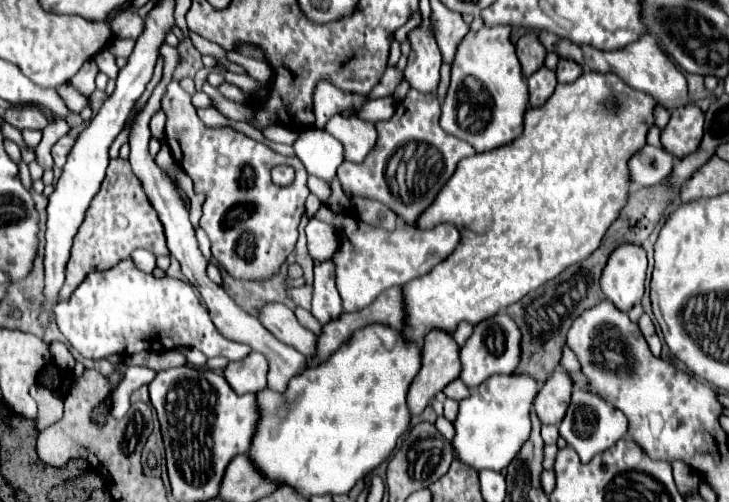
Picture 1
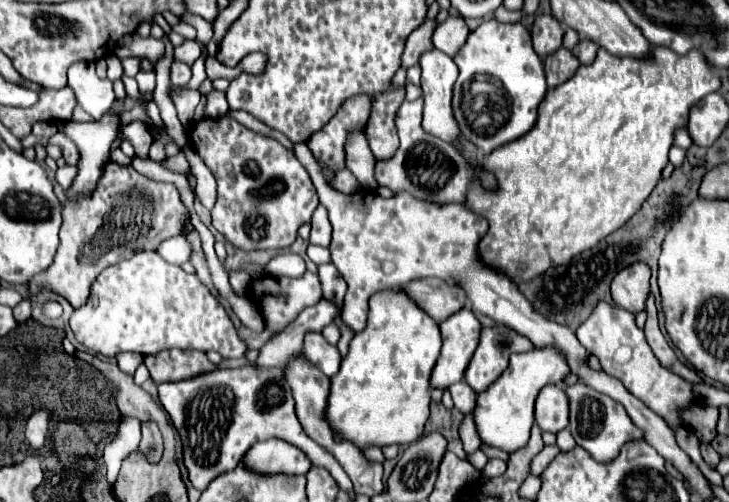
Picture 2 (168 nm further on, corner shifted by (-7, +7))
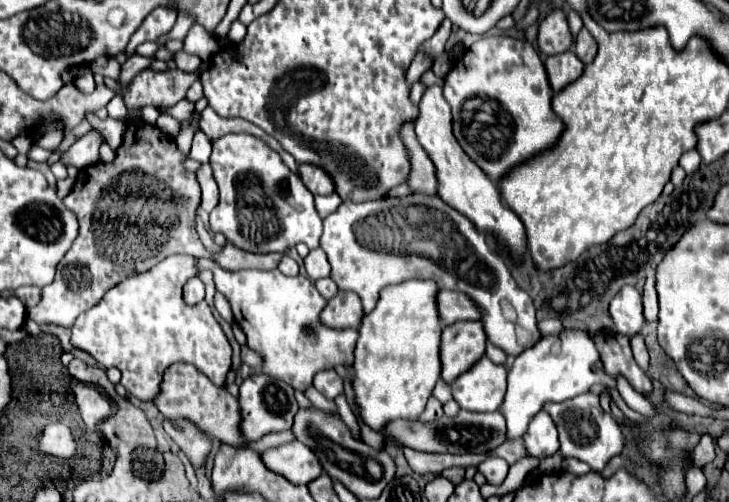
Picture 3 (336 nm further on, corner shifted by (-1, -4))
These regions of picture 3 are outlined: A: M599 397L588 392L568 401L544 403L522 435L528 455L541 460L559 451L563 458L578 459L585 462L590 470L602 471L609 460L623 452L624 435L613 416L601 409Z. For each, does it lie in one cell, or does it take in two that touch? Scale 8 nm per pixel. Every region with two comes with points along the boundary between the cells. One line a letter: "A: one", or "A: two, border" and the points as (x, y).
A: two, border (541, 410), (544, 410), (554, 423), (560, 451)

